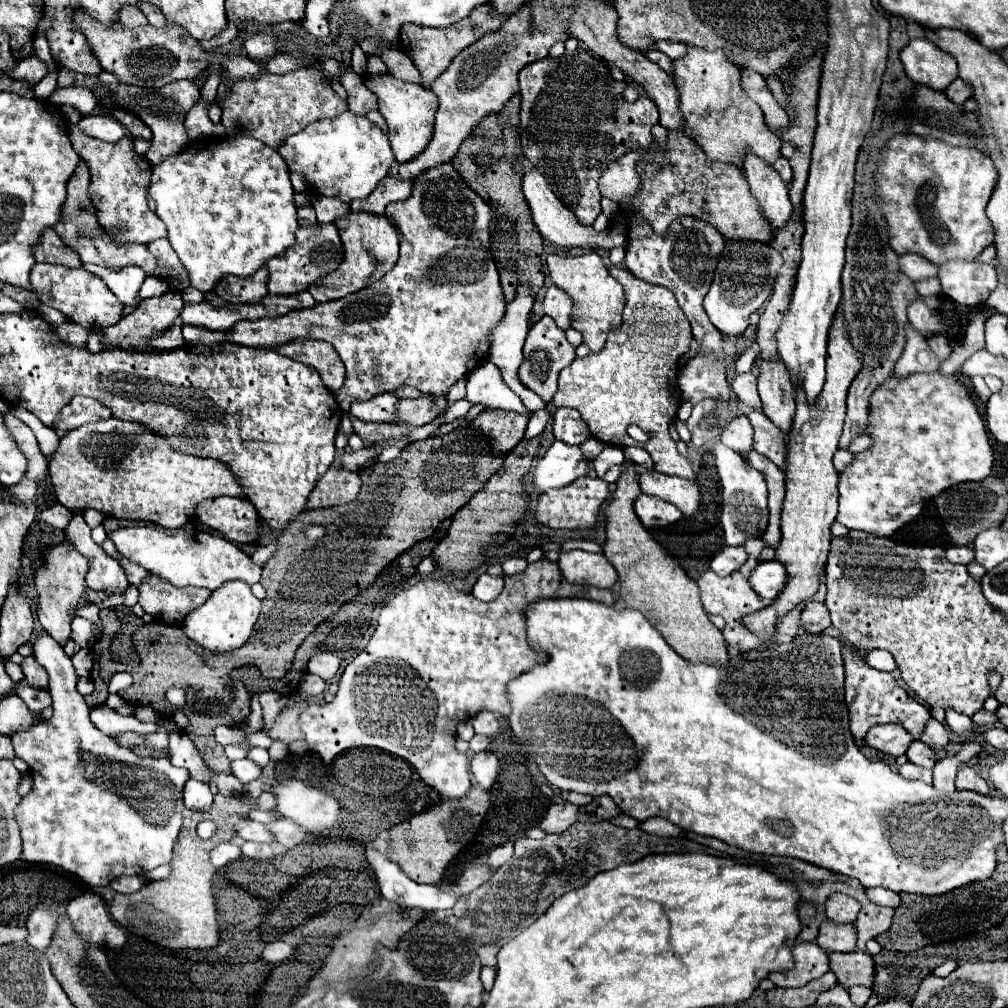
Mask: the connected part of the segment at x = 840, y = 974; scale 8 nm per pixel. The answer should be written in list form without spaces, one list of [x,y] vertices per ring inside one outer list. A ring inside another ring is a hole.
[[[832,952],[832,954],[828,954],[828,958],[830,958],[830,968],[836,974],[840,984],[844,984],[846,988],[852,988],[856,984],[872,988],[874,962],[872,962],[870,954],[866,954],[866,952],[862,952],[862,954]]]

